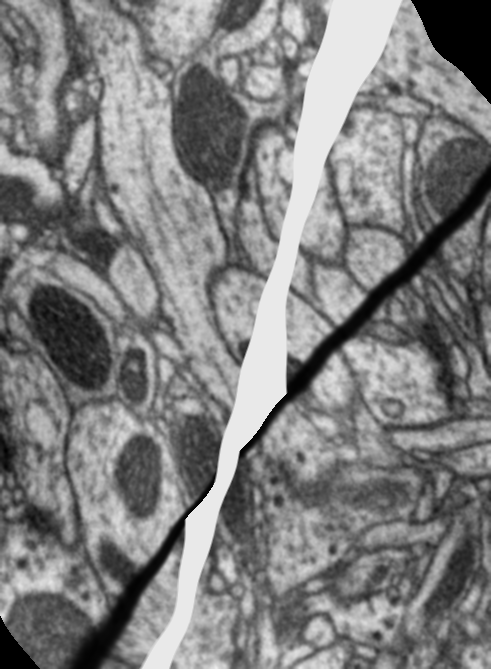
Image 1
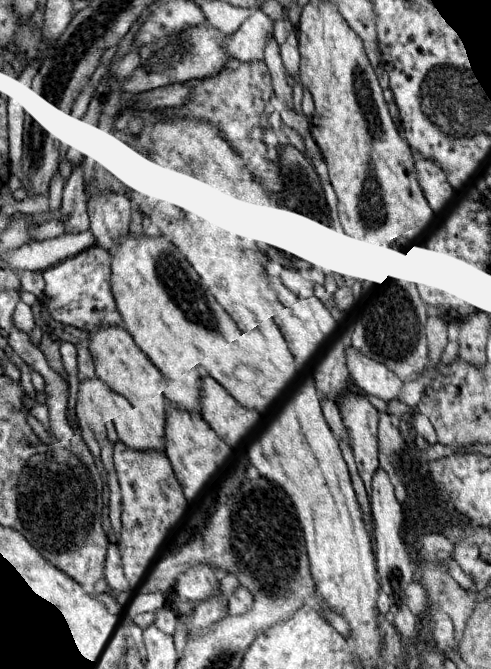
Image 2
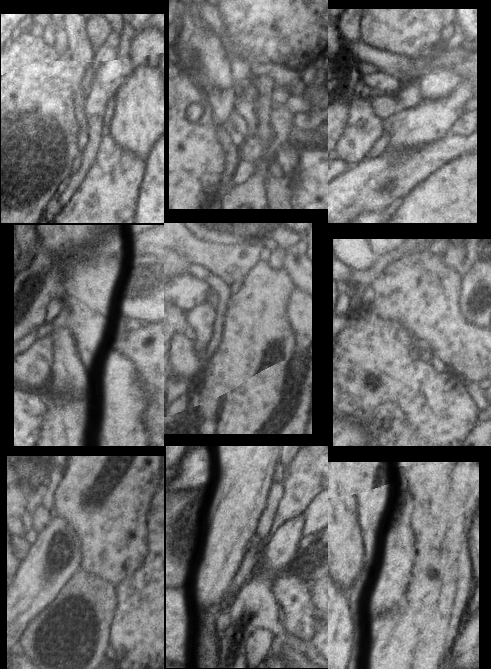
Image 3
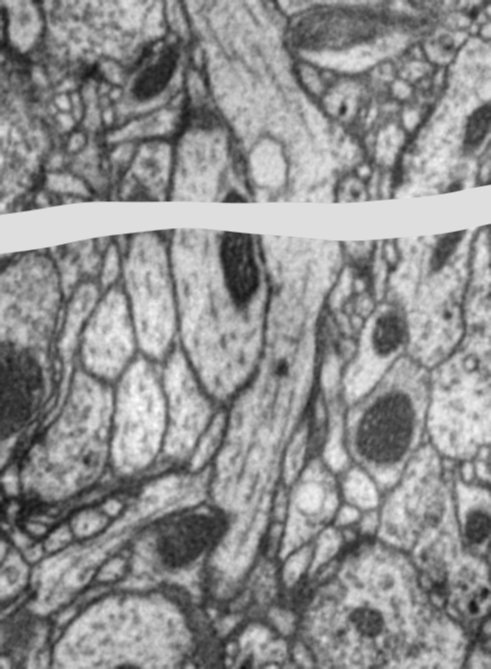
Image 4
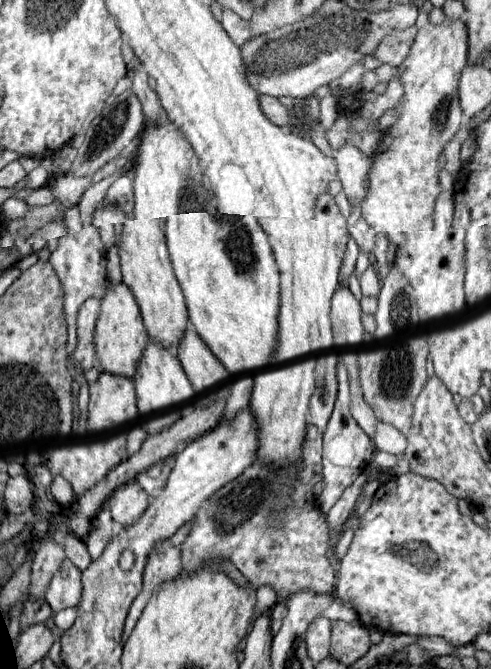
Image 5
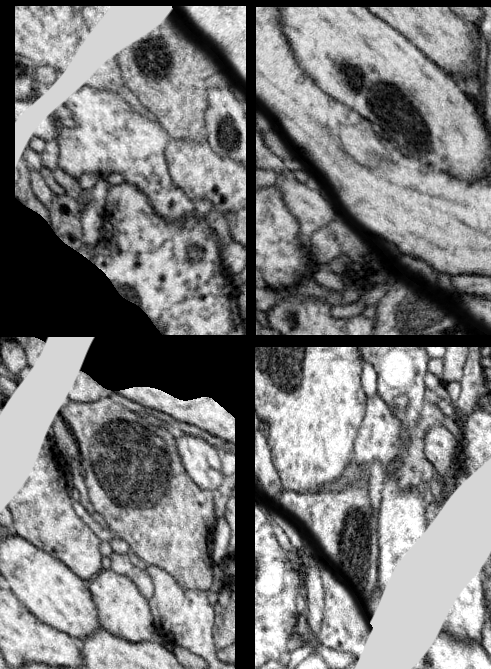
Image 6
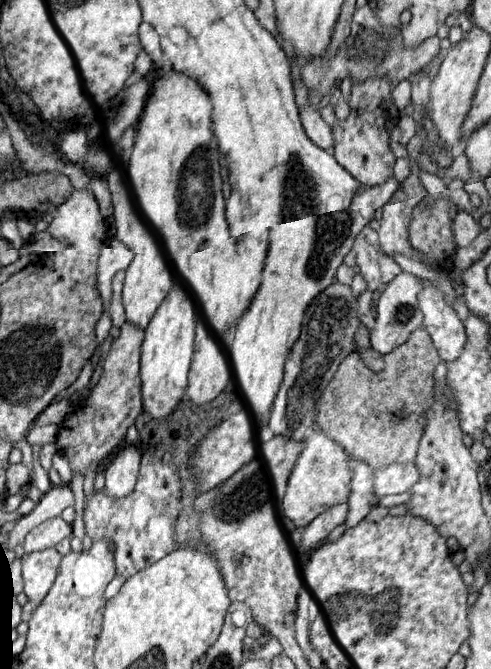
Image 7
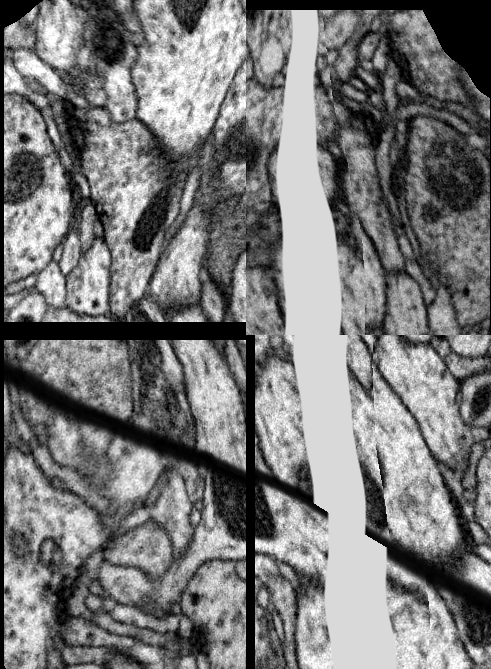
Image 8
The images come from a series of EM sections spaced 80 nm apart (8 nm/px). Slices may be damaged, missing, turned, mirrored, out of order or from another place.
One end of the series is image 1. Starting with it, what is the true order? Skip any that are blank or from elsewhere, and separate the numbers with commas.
1, 2, 3, 4, 5, 6, 7, 8

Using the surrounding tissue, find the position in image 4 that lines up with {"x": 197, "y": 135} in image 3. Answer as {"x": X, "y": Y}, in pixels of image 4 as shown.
{"x": 27, "y": 118}

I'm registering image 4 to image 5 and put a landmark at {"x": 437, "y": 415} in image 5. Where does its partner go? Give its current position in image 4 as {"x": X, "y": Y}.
{"x": 425, "y": 478}

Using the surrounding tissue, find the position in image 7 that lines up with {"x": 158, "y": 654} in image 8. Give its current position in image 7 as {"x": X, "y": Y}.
{"x": 431, "y": 134}

